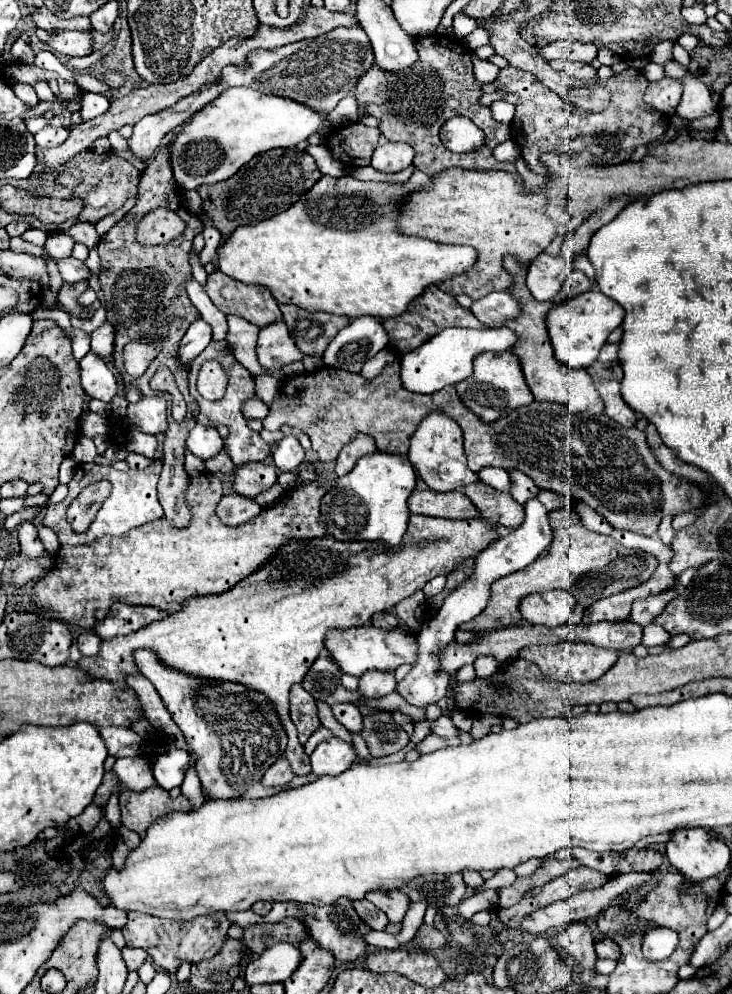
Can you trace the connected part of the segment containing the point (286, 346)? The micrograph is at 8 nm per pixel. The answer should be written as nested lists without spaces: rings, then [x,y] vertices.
[[[282,320],[260,328],[256,354],[258,362],[264,368],[280,368],[288,362],[304,358],[304,354],[296,348],[294,340],[290,338],[290,332]]]

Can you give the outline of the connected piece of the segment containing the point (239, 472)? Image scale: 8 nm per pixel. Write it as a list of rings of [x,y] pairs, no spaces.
[[[248,462],[246,466],[236,468],[234,490],[246,498],[254,498],[256,494],[266,492],[278,480],[278,468],[274,464]]]

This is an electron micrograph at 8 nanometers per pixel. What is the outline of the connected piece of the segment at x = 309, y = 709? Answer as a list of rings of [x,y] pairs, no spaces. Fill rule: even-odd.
[[[294,684],[290,690],[290,718],[298,730],[300,744],[306,744],[312,732],[320,726],[314,698],[302,688],[302,684]]]

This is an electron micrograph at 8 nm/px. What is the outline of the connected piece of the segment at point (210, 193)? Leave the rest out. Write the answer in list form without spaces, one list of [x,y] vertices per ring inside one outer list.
[[[278,148],[258,154],[228,180],[200,186],[198,194],[202,196],[204,212],[212,218],[214,228],[218,228],[224,238],[230,238],[238,226],[256,224],[288,210],[318,182],[320,176],[322,172],[318,170],[312,156],[306,152]]]

